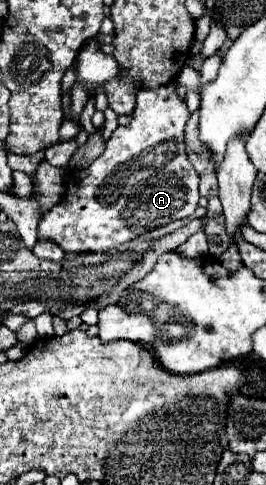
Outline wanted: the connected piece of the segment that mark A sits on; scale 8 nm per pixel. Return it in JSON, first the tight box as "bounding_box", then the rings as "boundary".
{"bounding_box":[38,83,198,253],"boundary":[[[174,83],[156,91],[140,91],[136,111],[126,127],[118,127],[104,153],[86,169],[70,171],[66,175],[68,193],[50,211],[44,213],[38,239],[54,241],[64,253],[106,253],[138,235],[166,225],[168,221],[184,219],[198,207],[198,173],[192,169],[184,149],[184,125],[190,117],[186,103],[174,93]]]}

